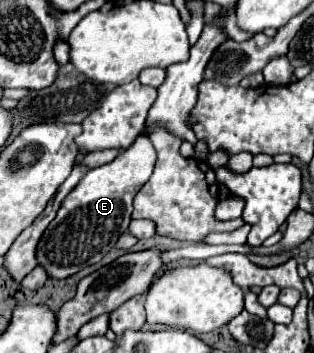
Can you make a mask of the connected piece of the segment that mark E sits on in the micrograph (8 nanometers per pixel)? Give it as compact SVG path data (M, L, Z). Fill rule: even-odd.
M137 138L137 144L121 152L113 162L89 170L83 180L67 194L57 218L47 226L37 244L37 264L49 278L69 278L85 266L97 264L127 230L133 212L133 198L149 180L155 166L155 148L149 138Z

